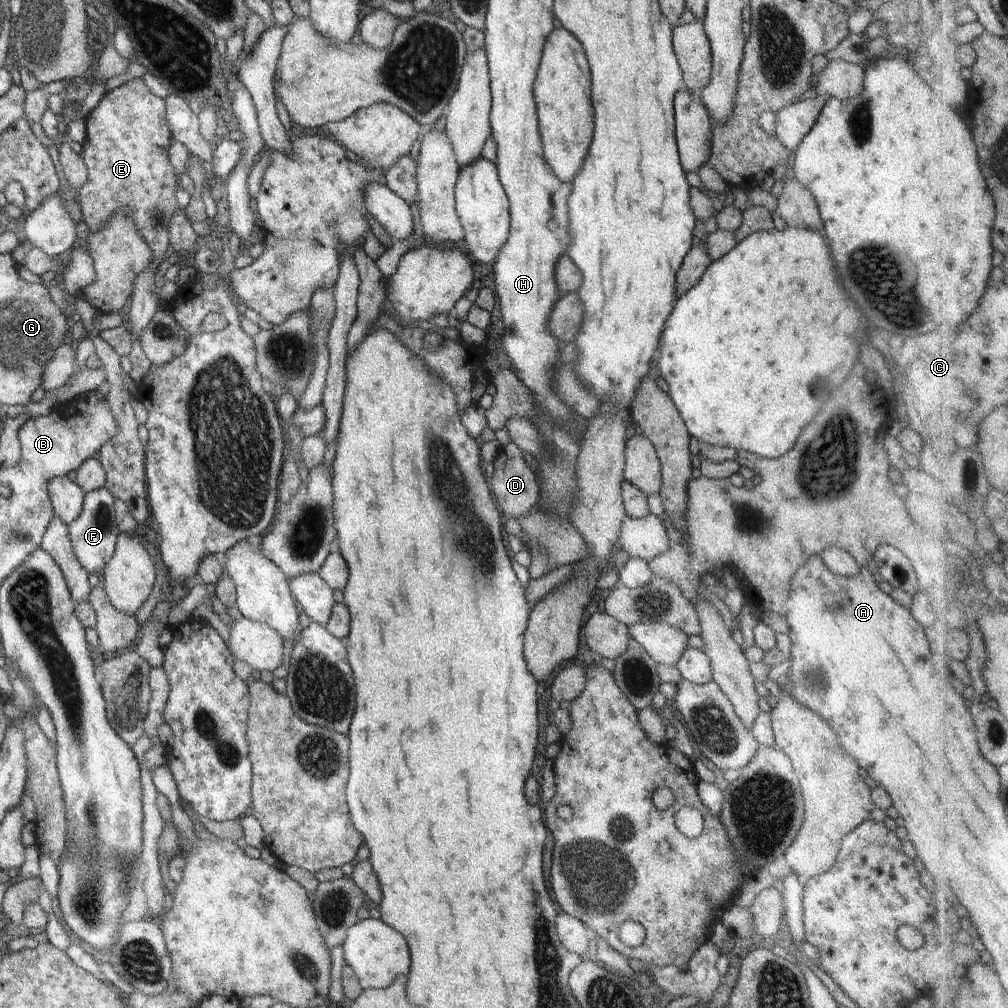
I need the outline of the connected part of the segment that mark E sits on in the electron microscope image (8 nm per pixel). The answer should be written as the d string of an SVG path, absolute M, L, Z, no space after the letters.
M135 78L108 91L85 118L88 147L84 148L82 158L87 166L88 180L79 190L83 225L97 233L119 209L130 211L129 218L152 251L149 265L134 277L128 307L124 311L126 322L132 324L133 334L138 338L159 308L160 297L154 293L154 272L166 258L167 227L179 211L174 195L179 178L169 159L173 136L165 110L165 100L152 94L142 78Z

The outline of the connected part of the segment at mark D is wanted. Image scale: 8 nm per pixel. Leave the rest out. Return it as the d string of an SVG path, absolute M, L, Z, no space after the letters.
M512 442L502 446L492 464L494 465L494 474L487 481L490 490L496 496L496 502L498 502L500 510L504 512L504 516L518 519L538 506L539 482L532 469L530 469L530 465L524 460L521 448L518 448Z

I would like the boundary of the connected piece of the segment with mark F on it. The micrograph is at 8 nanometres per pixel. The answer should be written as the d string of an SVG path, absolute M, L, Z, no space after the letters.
M104 486L85 494L83 509L79 517L68 525L69 539L81 567L90 575L102 575L106 563L115 553L115 546L121 530L115 517L114 495Z

